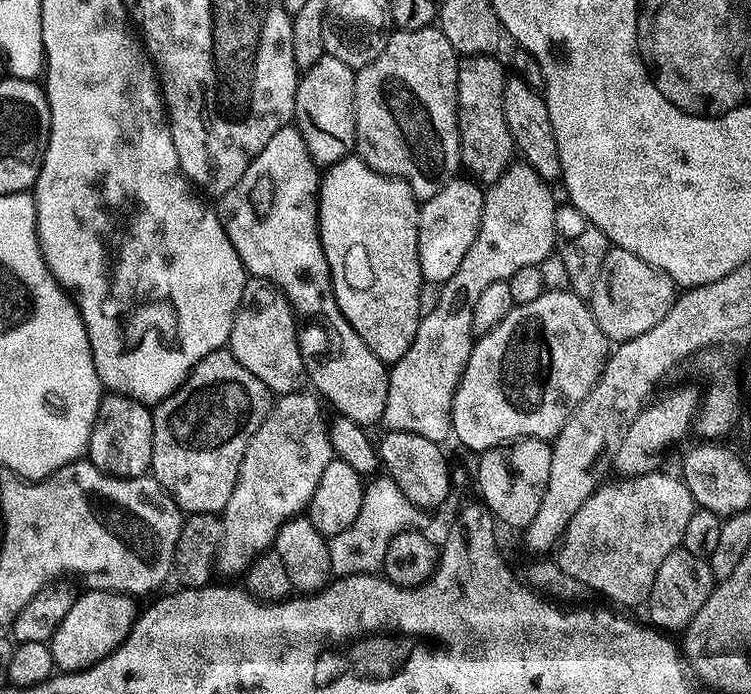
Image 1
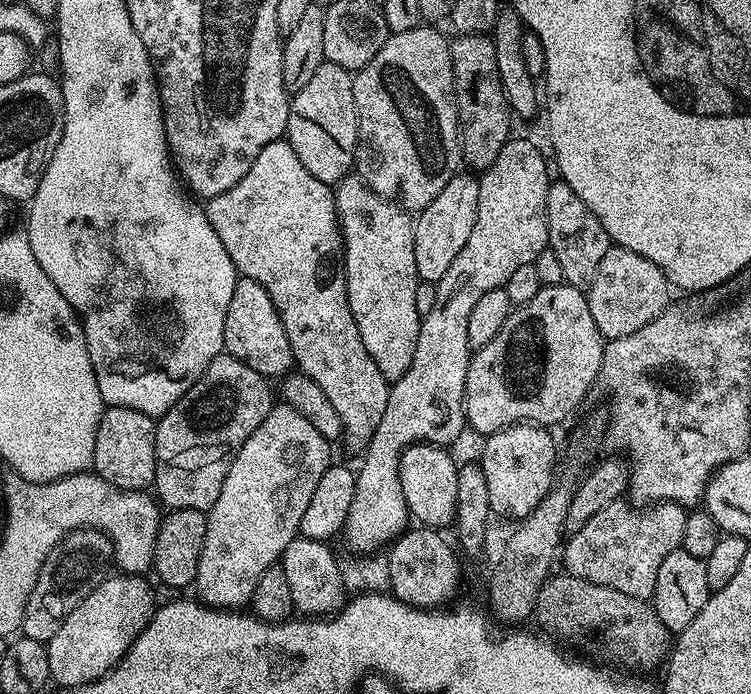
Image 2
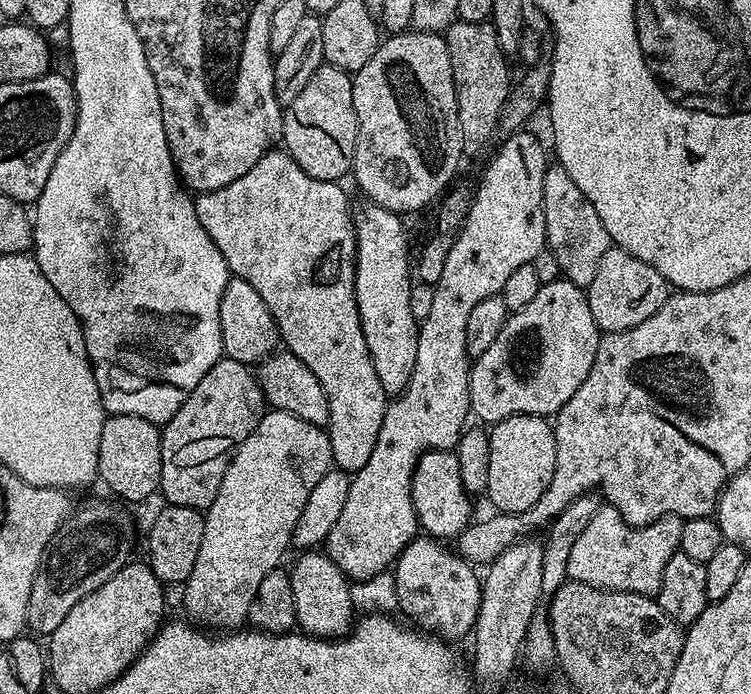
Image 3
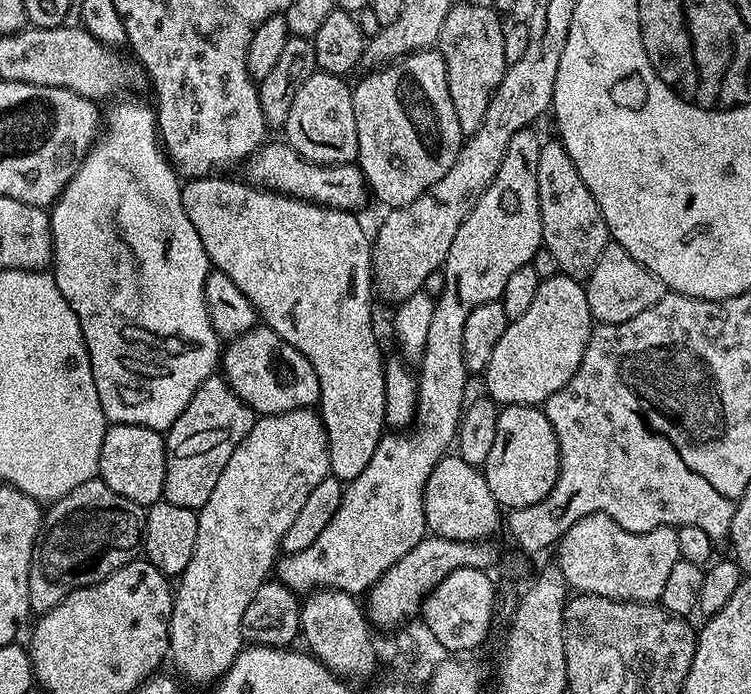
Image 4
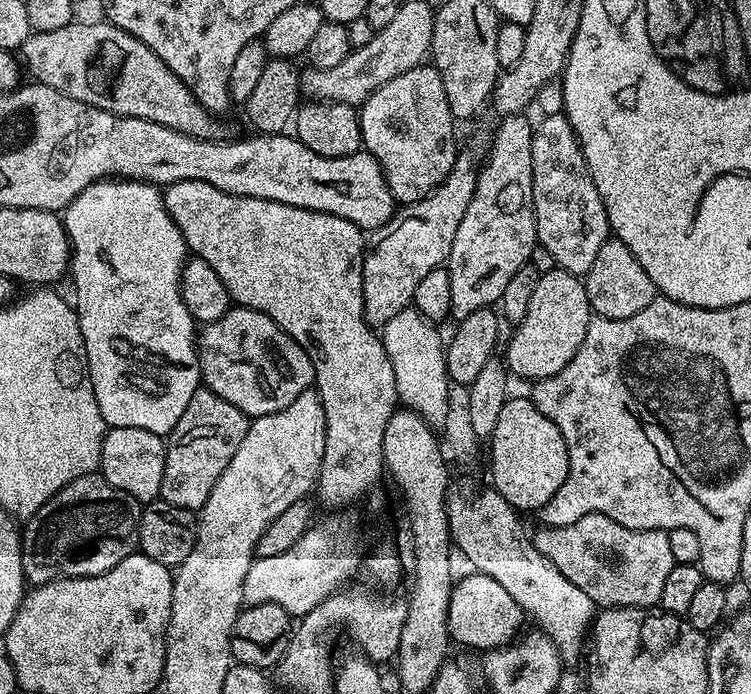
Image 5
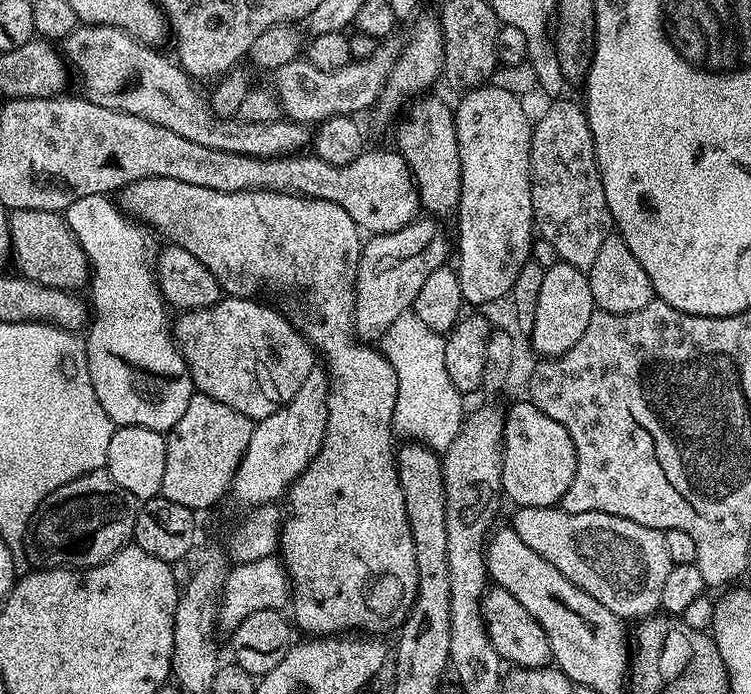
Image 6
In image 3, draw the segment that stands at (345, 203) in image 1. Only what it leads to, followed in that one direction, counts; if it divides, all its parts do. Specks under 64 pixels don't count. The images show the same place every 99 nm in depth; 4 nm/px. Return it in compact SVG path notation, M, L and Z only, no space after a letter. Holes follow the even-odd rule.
M364 202L364 205L354 212L354 223L356 225L356 305L362 322L362 334L366 338L366 350L370 350L370 362L374 362L374 371L378 374L378 382L382 382L382 390L386 394L399 394L403 392L404 387L410 382L410 378L414 374L414 362L418 362L418 334L420 333L420 325L418 318L414 314L414 310L410 310L410 290L414 283L413 269L408 269L408 236L404 233L404 224L397 213L392 212L389 208L383 208L371 202Z

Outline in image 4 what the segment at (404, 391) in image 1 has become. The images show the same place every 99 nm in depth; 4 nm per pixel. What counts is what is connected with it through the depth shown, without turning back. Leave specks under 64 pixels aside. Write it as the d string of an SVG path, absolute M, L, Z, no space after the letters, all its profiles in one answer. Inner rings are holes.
M531 127L523 128L514 134L514 138L510 138L510 146L506 146L506 158L502 158L502 166L498 166L494 182L490 182L482 198L478 198L466 222L458 226L454 242L450 242L450 254L446 254L442 269L442 294L435 297L434 318L430 321L430 331L426 333L426 350L418 361L420 393L414 423L407 430L392 430L380 437L374 458L366 462L366 470L362 470L358 478L347 481L338 511L334 518L330 518L330 526L318 534L318 542L306 546L306 550L298 550L298 554L281 555L277 559L274 565L275 579L292 592L307 594L318 588L337 588L353 594L367 593L378 578L382 578L382 574L386 574L386 570L398 562L398 558L410 554L410 550L414 550L414 546L418 546L418 542L426 535L428 523L424 517L424 483L433 466L453 447L466 407L464 391L470 379L468 367L462 358L462 329L466 326L466 318L470 318L477 306L499 300L502 290L506 290L510 274L531 264L534 254L544 243L538 206L538 154L542 140L532 131Z

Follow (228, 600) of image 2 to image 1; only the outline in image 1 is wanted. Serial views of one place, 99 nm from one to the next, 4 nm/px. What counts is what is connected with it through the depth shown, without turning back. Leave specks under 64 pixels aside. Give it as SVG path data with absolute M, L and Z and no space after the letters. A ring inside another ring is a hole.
M304 390L281 395L269 408L262 426L258 426L246 446L234 494L230 494L230 502L226 502L222 513L224 536L220 540L220 549L216 552L215 567L228 576L239 577L247 572L257 556L275 545L276 535L284 522L299 517L307 509L314 490L318 490L322 473L334 458L332 444L328 440L326 416L320 413L321 401L315 395L312 396L307 396Z

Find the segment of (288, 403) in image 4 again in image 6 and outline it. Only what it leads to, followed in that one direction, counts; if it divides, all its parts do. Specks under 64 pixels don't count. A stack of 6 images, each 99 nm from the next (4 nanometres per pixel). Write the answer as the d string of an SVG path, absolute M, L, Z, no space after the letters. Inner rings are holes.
M228 296L227 298L222 298L214 306L210 306L209 308L185 311L183 314L177 315L180 317L177 320L175 317L174 320L174 339L176 346L180 349L180 353L183 354L186 366L190 370L195 391L214 398L218 402L226 402L226 406L230 406L230 410L238 410L238 414L246 414L254 422L265 420L267 416L278 411L283 404L290 402L290 398L294 398L294 394L298 394L298 386L302 386L302 382L306 382L306 374L310 374L310 370L317 367L318 364L312 345L296 331L296 328L288 321L287 316L281 314L275 307L273 308L267 308L264 302L256 298L241 300L238 296Z

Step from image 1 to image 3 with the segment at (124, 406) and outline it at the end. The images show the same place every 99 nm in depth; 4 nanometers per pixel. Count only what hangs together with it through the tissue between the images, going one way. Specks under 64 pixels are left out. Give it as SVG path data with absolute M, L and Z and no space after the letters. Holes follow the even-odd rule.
M134 414L109 415L102 426L102 442L98 442L98 476L113 492L113 497L124 500L148 500L160 490L160 475L162 474L162 442L161 429L151 424L146 418L138 418Z

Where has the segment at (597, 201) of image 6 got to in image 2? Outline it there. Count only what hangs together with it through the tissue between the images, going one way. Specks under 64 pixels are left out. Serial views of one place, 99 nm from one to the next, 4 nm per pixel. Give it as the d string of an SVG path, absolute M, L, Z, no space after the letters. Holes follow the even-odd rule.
M552 182L546 194L546 222L548 223L548 247L554 250L558 263L562 266L564 283L573 288L587 290L594 282L594 274L598 274L598 266L602 258L606 258L606 250L610 241L606 230L602 230L602 222L594 218L594 214L563 182Z

